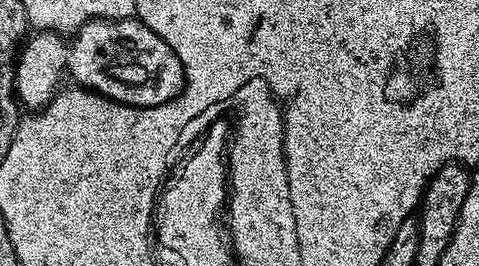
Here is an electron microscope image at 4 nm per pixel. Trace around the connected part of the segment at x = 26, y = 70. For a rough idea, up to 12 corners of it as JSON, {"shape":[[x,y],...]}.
{"shape":[[135,16],[36,32],[16,59],[35,112],[77,87],[127,106],[184,91],[180,57]]}

